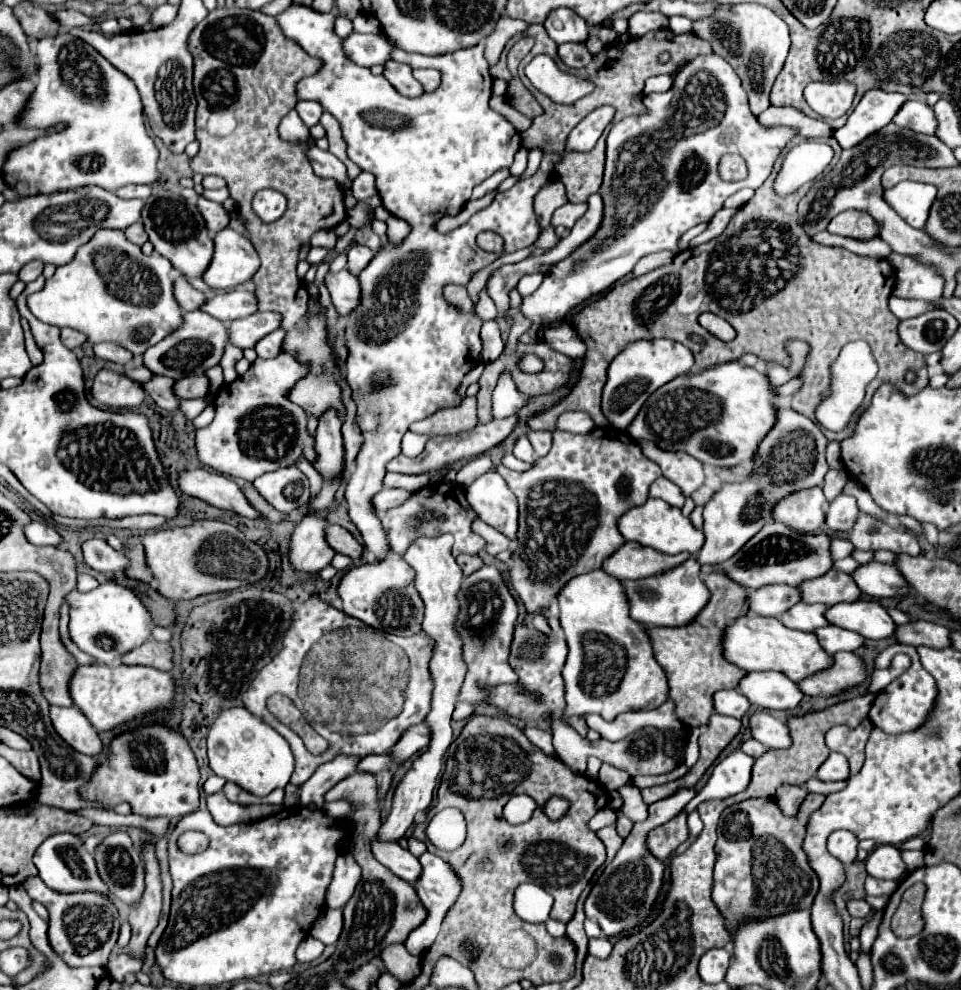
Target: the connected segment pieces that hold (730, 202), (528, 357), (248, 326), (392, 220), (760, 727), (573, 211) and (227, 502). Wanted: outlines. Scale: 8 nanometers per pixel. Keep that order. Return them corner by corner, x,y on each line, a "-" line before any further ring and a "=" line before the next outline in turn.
743,188
725,201
725,207
729,207
729,209
743,207
753,197
754,193
755,191
753,189
=
527,353
521,357
520,368
527,373
537,373
543,367
543,362
536,355
=
257,311
249,317
243,317
243,319
229,323
229,341
239,349
255,347
255,343
261,337
265,337
267,333
271,333
279,327
279,321
281,321
279,315
=
393,215
386,221
387,236
393,245
397,245
405,239
411,231
410,225
=
755,711
749,715
749,729
751,735
769,749
787,749
791,745
787,725
771,717
767,711
=
565,203
563,207
559,207
553,217
551,217
551,225
557,227
557,225
563,225
567,229
571,229
571,225
583,215
583,211
587,209
585,203
=
185,469
177,477
179,489
185,495
203,499
205,503
219,507
219,509
229,509
235,511
243,517
257,519
261,517
245,499
243,491
225,475
207,471
207,469

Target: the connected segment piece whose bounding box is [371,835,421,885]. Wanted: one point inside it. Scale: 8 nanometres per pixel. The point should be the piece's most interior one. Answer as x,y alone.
400,861

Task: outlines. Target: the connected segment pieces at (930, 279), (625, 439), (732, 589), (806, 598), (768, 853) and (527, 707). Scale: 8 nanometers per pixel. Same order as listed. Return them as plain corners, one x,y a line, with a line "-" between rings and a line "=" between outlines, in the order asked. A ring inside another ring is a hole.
895,252
887,260
897,271
897,285
893,295
925,301
939,301
943,297
945,279
943,275
939,275
937,267
919,263
911,255
899,255
=
597,427
587,435
555,429
551,451
545,457
537,459
529,471
521,473
499,465
497,473
507,481
509,489
519,499
519,533
511,559
511,583
525,603
527,611
537,613
551,605
559,589
571,577
599,569
603,559
607,559
625,543
617,531
617,519
627,509
643,505
647,501
649,485
661,475
661,469
641,453
639,443
633,441
627,433
613,427
=
723,573
705,575
703,583
709,587
711,597
697,619
689,623
689,627
647,627
655,659
669,679
669,699
675,703
675,715
689,729
705,727
709,715
713,713
711,695
719,689
737,687
739,679
745,675
745,671
723,659
721,637
727,623
745,613
747,591
=
827,571
825,575
817,579
809,579
799,585
801,587
801,601
803,603
823,603
827,607
841,603
841,601
853,601
859,599
861,591
853,583
853,579
847,573
841,571
=
809,793
799,808
799,815
785,817
773,799
745,799
741,803
729,805
719,819
717,825
717,861
713,869
715,885
713,885
713,901
723,911
729,921
729,931
733,931
743,917
771,917
781,915
793,909
809,909
819,893
817,873
809,867
809,859
801,847
805,837
807,817
817,810
826,796
=
517,623
513,643
511,643
509,665
517,673
519,681
513,685
489,687
487,703
519,721
537,721
537,719
541,719
541,715
545,715
549,711
561,713
565,709
561,667
565,665
567,653
569,653
569,649
567,649
567,643
563,637
549,637
537,629

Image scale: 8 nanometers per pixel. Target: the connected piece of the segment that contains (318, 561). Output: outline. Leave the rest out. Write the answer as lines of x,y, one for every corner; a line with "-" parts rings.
309,513
301,519
289,539
289,563
295,571
301,573
317,573
319,569
327,567
335,551
327,545
323,529
325,519
315,513

